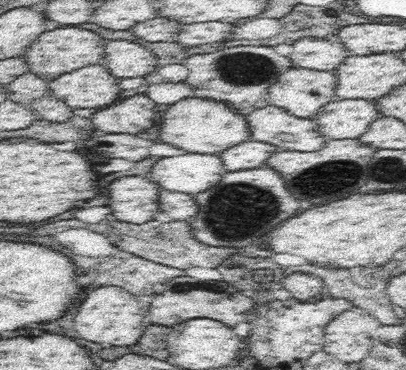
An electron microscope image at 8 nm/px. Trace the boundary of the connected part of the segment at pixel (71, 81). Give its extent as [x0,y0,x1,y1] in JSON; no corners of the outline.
[47,63,120,109]

